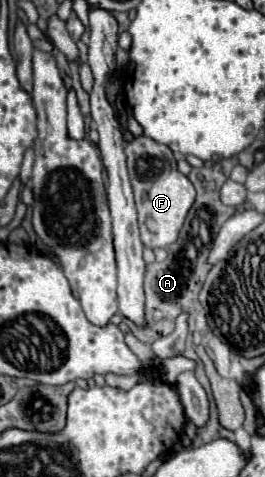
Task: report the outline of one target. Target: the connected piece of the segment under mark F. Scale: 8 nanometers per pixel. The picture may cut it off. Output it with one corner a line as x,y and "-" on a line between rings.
145,135
131,139
125,145
125,155
127,155
133,193
135,193
143,245
149,249
157,249
175,243
181,225
185,221
185,215
195,201
195,189
191,181
177,171
177,163
171,149

